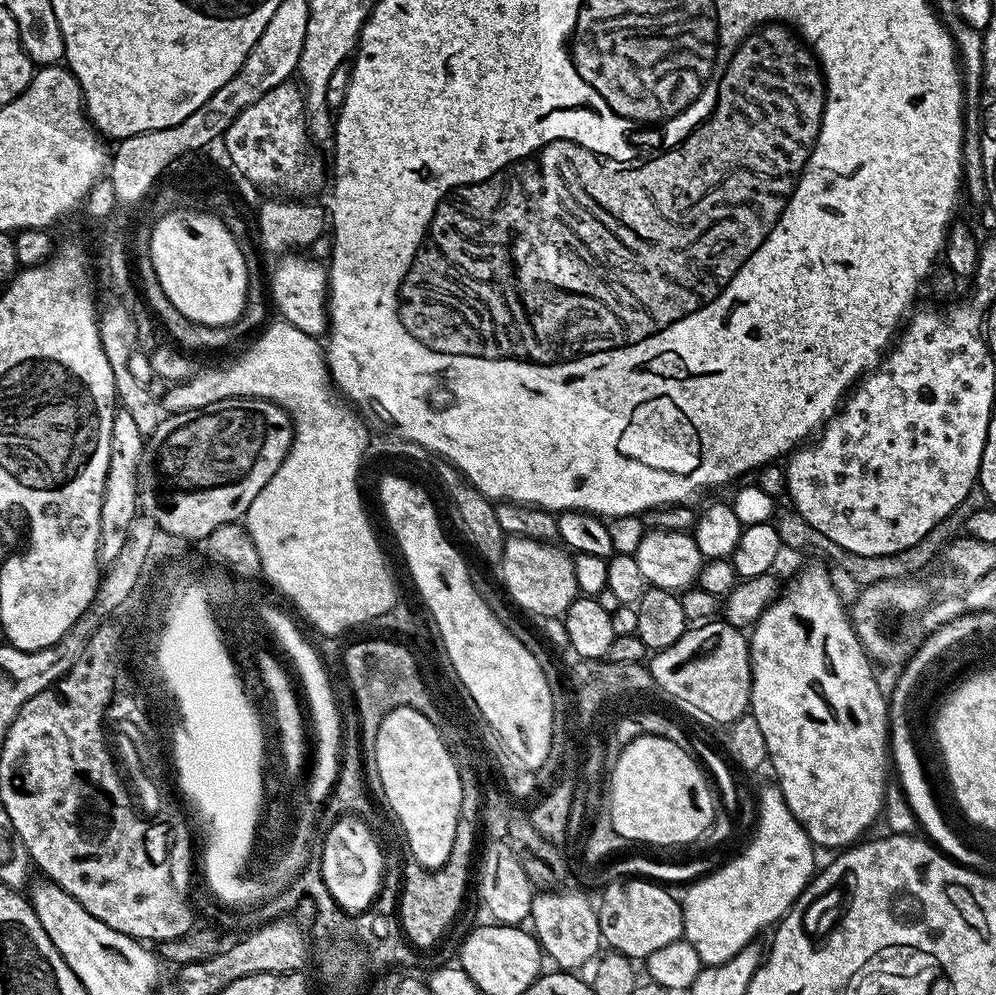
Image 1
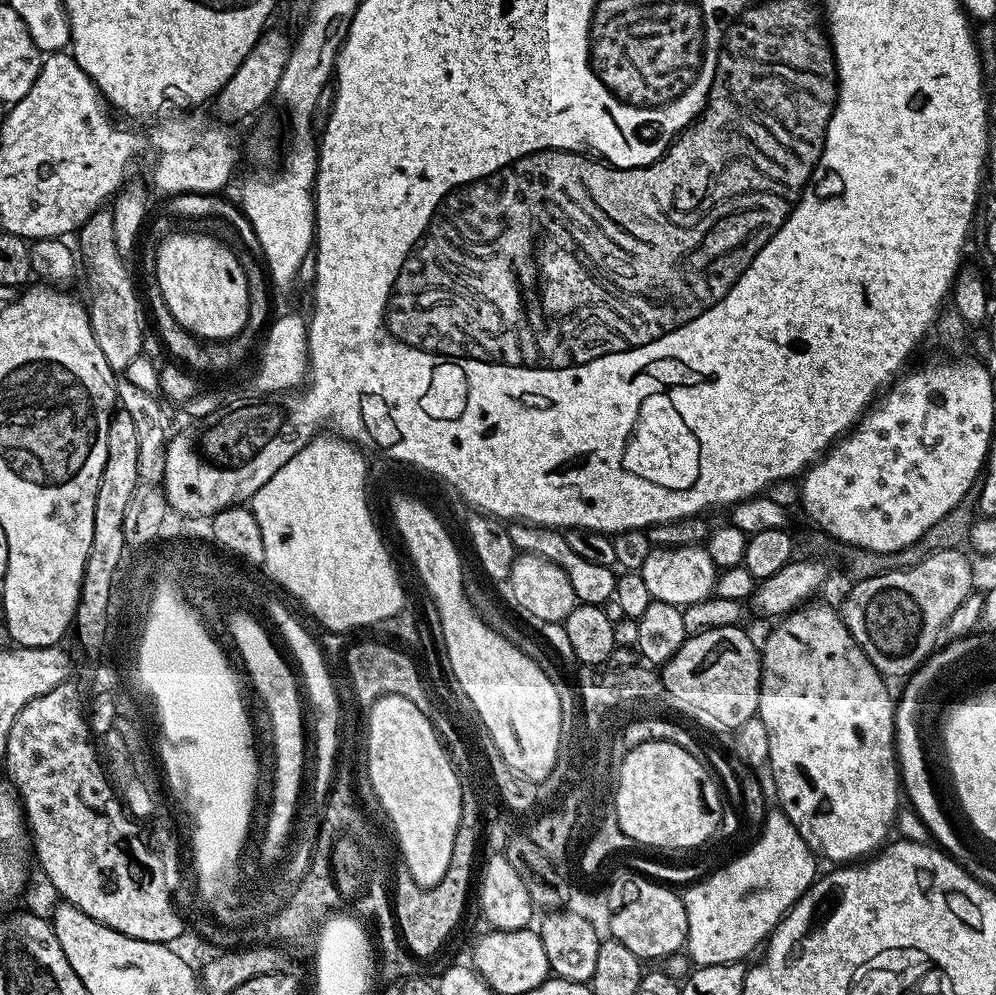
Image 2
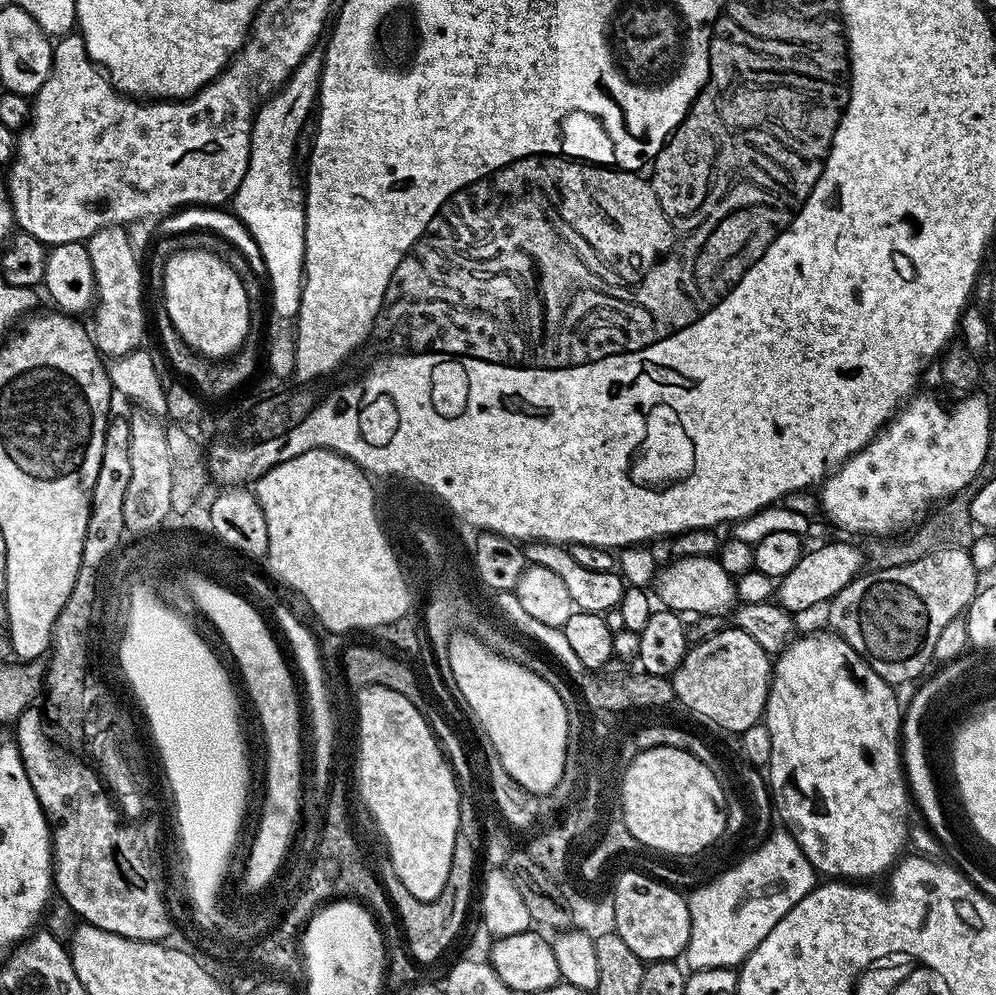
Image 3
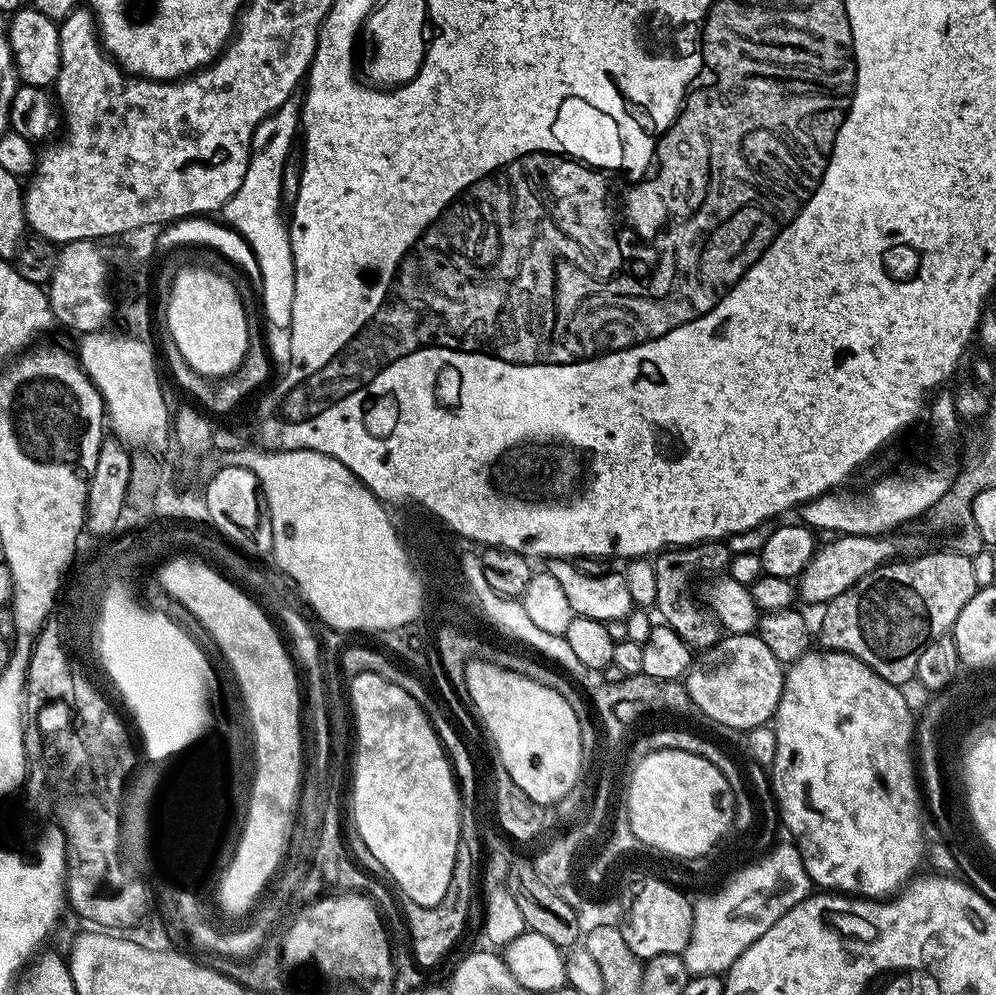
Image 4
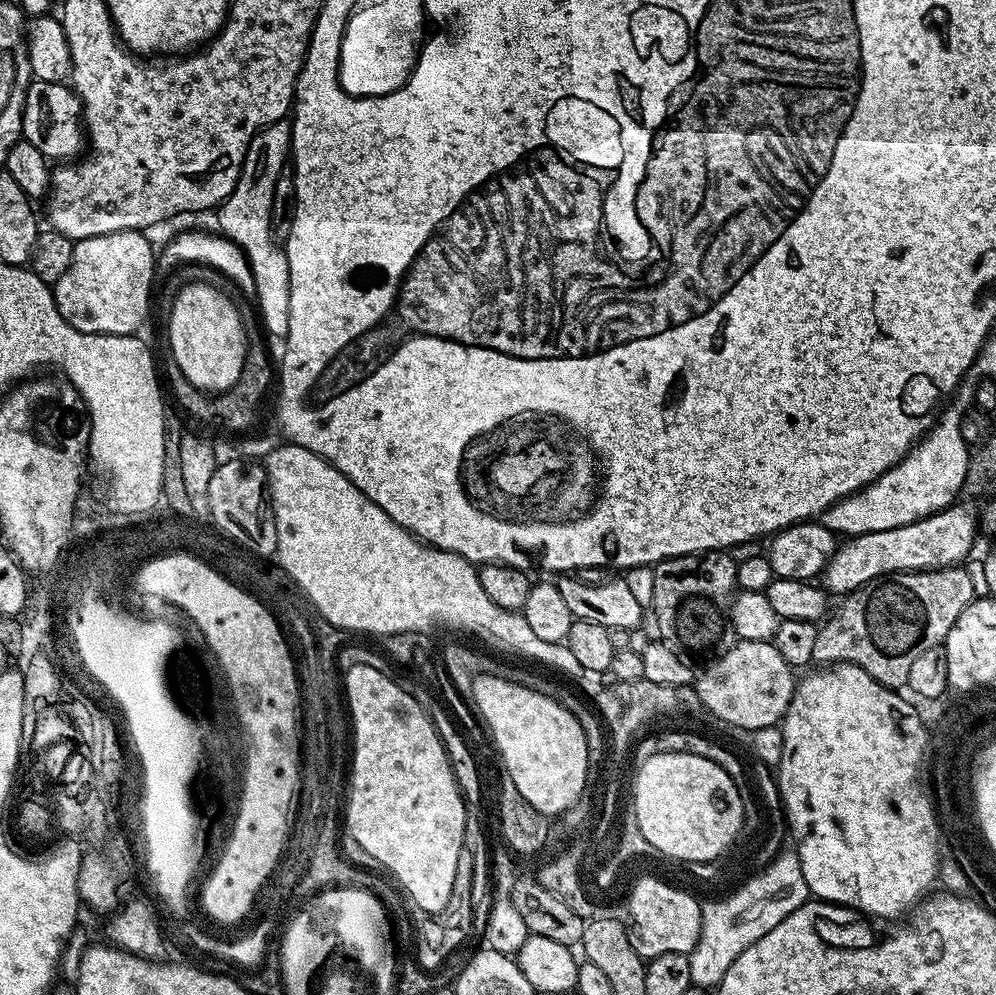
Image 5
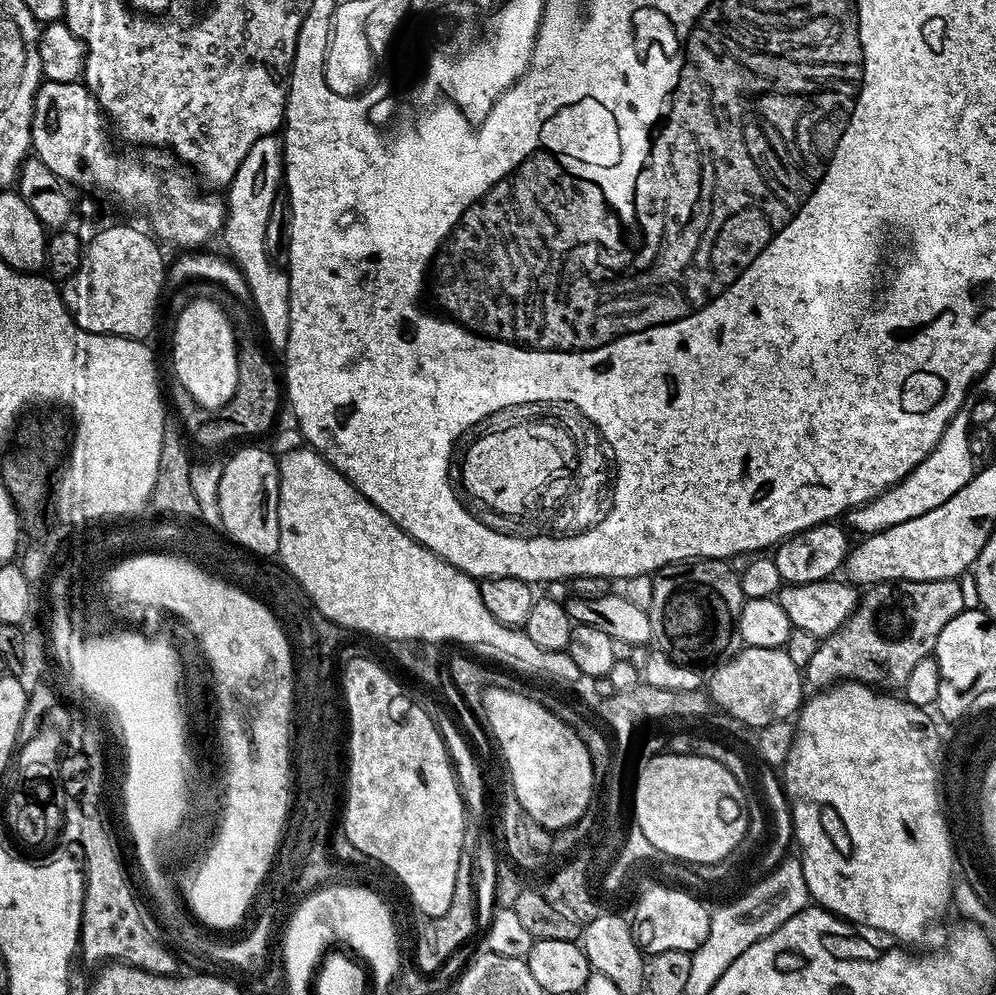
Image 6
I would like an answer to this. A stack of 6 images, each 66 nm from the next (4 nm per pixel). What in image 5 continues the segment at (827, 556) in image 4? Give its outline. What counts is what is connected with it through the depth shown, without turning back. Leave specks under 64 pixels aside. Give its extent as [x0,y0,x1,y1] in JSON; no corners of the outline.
[823,502,978,598]

